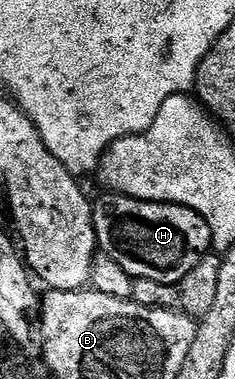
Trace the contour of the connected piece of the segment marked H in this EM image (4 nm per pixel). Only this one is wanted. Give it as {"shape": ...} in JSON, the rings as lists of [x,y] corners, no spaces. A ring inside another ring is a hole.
{"shape":[[[105,193],[101,200],[93,203],[93,228],[97,234],[98,248],[117,261],[132,280],[146,279],[160,283],[179,281],[187,277],[187,273],[191,273],[195,265],[199,265],[202,257],[210,254],[213,246],[211,229],[207,221],[182,203],[148,203],[142,199],[132,199],[129,195],[116,193]]]}

